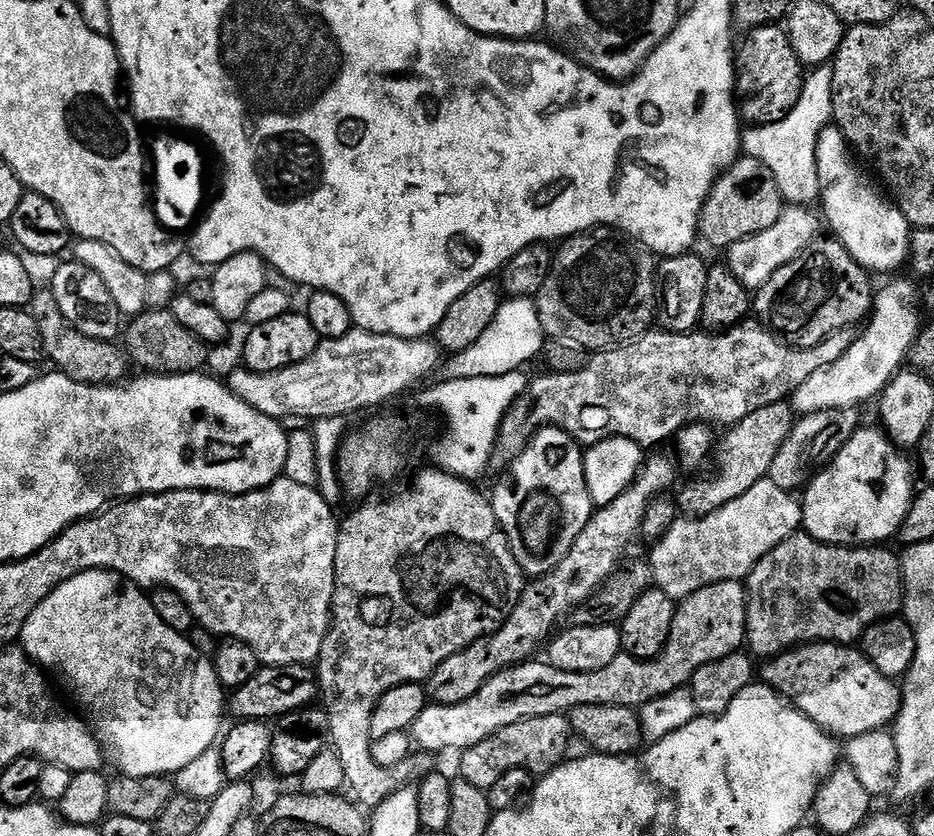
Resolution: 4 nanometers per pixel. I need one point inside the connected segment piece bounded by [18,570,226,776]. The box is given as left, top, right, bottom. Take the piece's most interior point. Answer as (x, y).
(160, 704)

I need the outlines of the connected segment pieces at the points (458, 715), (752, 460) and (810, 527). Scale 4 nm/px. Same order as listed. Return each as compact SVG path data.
M722 614L720 638L716 640L716 644L704 642L704 646L700 646L694 652L694 656L684 664L680 672L666 680L658 676L654 682L644 682L644 660L635 660L627 654L617 656L614 662L610 662L610 666L606 666L600 672L567 672L556 668L551 662L525 662L492 676L482 690L478 690L474 698L466 698L466 702L429 703L412 724L410 735L417 749L425 748L428 752L452 752L455 748L463 750L478 746L478 742L486 742L488 736L530 716L559 716L571 712L578 706L595 704L639 709L651 700L662 699L671 692L685 687L689 683L687 680L703 664L715 665L717 660L725 660L727 656L743 649L746 644L747 627L748 622L742 622L740 614Z
M789 401L766 402L759 405L754 411L731 427L726 438L722 442L720 452L720 470L710 478L706 478L700 482L694 483L692 486L686 487L680 494L680 506L685 511L687 517L699 518L701 516L709 516L714 510L721 509L722 506L729 504L746 493L758 479L758 476L765 475L767 468L773 464L777 452L784 445L785 441L792 435L792 430L796 423L796 411Z
M846 444L831 464L817 471L810 483L802 492L804 509L803 531L824 544L839 544L842 548L863 548L880 546L899 533L904 525L914 501L912 492L913 473L899 471L899 476L892 468L880 468L880 464L872 464L872 452L864 452L864 448L856 448L856 444Z

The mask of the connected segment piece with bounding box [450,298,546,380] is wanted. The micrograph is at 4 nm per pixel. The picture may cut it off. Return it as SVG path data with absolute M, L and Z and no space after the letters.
M528 298L505 299L486 334L482 334L482 338L478 338L478 342L474 342L474 346L470 346L465 352L455 353L451 357L451 379L500 376L521 371L525 367L523 364L530 363L543 350L544 344L546 337L535 303Z

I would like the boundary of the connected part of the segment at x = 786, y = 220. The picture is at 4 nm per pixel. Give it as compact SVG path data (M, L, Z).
M804 206L789 207L770 230L762 230L750 238L739 240L737 244L727 249L727 267L732 275L743 282L745 288L758 290L764 283L771 280L772 275L779 268L784 268L792 261L803 257L813 247L817 237L821 235L819 232L820 220L812 213L812 210Z

